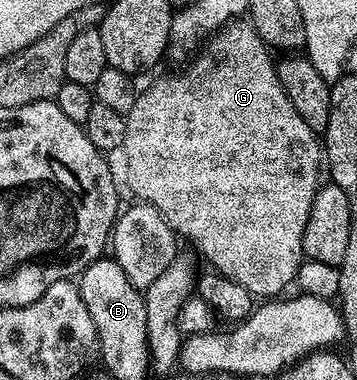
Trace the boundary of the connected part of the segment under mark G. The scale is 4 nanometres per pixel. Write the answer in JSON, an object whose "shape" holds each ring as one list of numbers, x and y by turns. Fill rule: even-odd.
{"shape":[[243,19,229,22,206,42,205,48,184,68,188,69,183,74,175,73,172,77,159,77,144,93,142,90,136,96,133,107,125,115,127,126,121,146,121,154,123,153,124,159,127,160,127,185,139,196,136,198,140,202,157,207,157,211,161,211,161,215,166,217,176,234,182,240,184,237,185,240,191,241,192,247,211,264,208,266,212,270,240,284,255,299,278,298,284,292,282,289,294,282,299,265,305,259,303,236,309,223,309,211,313,207,315,193,321,184,320,138,316,130,311,129,309,123,301,119,301,115,297,115,293,103,289,103,289,95,285,95,281,87,281,79,277,79,275,62,276,58,272,50,259,38,250,23]]}

